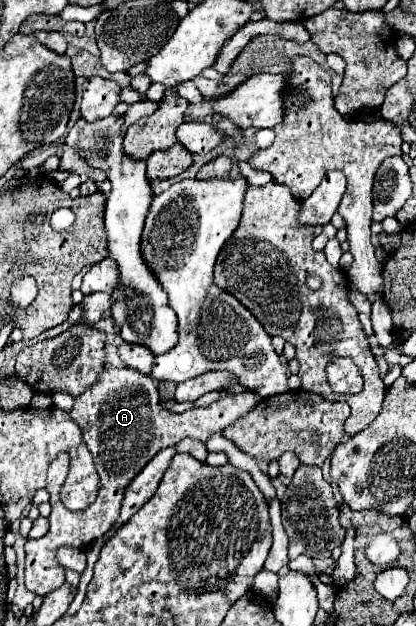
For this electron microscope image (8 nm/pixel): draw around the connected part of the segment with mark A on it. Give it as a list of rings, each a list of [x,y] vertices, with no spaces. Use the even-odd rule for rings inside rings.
[[[104,366],[102,376],[98,376],[98,384],[86,388],[80,396],[74,398],[74,406],[70,410],[70,418],[80,426],[84,434],[84,442],[94,456],[96,470],[100,474],[100,494],[94,504],[86,510],[70,512],[62,506],[58,494],[60,486],[69,471],[69,458],[67,453],[61,452],[50,462],[46,490],[50,492],[52,512],[48,516],[50,530],[38,540],[26,542],[26,568],[24,568],[24,584],[34,594],[48,594],[54,588],[64,584],[64,568],[56,560],[56,550],[60,546],[72,548],[88,548],[96,538],[106,534],[112,522],[118,518],[120,502],[128,482],[158,454],[158,450],[178,444],[184,438],[196,438],[206,442],[210,436],[222,432],[234,420],[246,416],[260,400],[254,392],[244,392],[236,396],[226,396],[210,406],[194,408],[182,414],[174,414],[164,410],[158,404],[158,390],[154,380],[148,374],[132,372],[130,368],[108,368]]]

